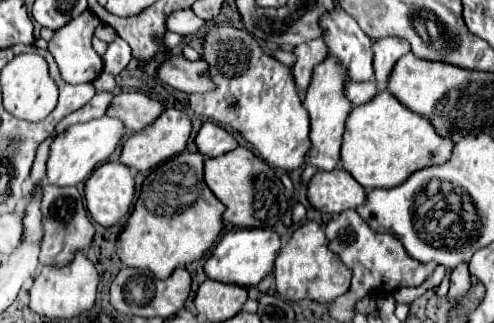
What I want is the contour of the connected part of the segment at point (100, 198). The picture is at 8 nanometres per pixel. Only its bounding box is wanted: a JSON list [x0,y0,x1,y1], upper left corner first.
[85,161,135,225]

